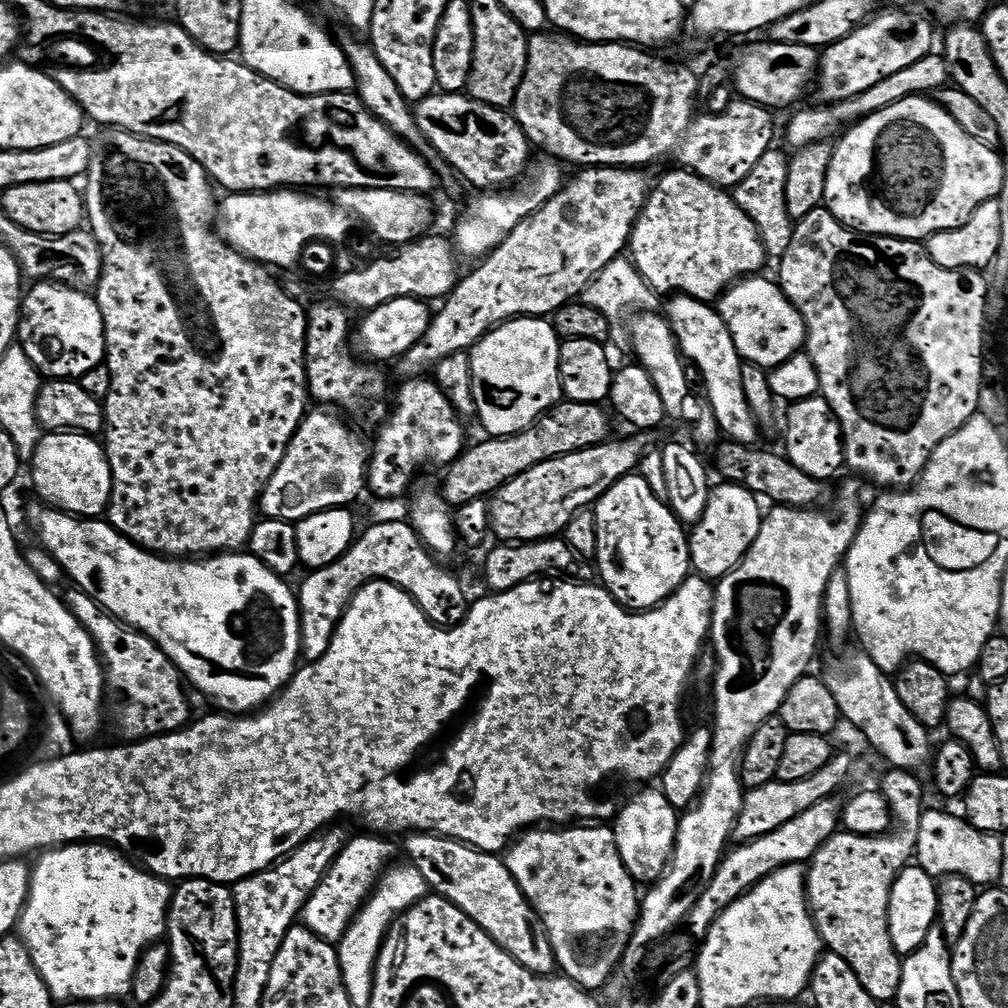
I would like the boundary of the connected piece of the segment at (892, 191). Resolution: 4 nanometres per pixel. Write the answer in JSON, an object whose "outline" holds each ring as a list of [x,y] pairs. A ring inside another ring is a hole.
{"outline":[[[924,94],[894,102],[886,106],[886,110],[857,120],[844,134],[840,145],[837,143],[832,149],[824,204],[847,228],[869,236],[927,241],[942,230],[962,226],[982,202],[997,199],[1006,183],[1001,153],[990,146],[982,146],[978,138],[970,138],[944,107]]]}

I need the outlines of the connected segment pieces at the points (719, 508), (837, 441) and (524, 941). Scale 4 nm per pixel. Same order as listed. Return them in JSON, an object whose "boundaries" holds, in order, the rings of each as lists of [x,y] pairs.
{"boundaries":[[[[720,482],[717,488],[715,485],[709,491],[706,510],[699,522],[691,529],[688,538],[692,572],[695,575],[703,576],[709,582],[718,582],[726,574],[733,572],[744,561],[744,555],[750,550],[750,546],[754,546],[754,538],[758,538],[758,530],[760,529],[760,521],[762,519],[759,503],[761,504],[761,501],[757,495],[751,492],[750,489],[744,488],[741,484]]],[[[817,394],[805,400],[795,401],[788,412],[788,421],[784,424],[784,448],[790,463],[808,474],[810,478],[829,482],[839,474],[844,462],[844,435],[840,429],[832,408],[824,397]]],[[[414,832],[405,840],[408,841],[402,848],[408,851],[407,859],[426,878],[435,895],[444,896],[458,906],[462,914],[469,916],[510,958],[526,966],[526,970],[536,976],[551,976],[557,971],[554,946],[550,946],[546,930],[499,855],[479,852],[468,844],[430,832]]]]}

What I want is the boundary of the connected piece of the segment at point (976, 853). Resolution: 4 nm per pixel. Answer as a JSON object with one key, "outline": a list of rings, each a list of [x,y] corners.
{"outline":[[[932,807],[925,810],[922,822],[918,822],[915,863],[933,878],[961,876],[977,886],[995,885],[1002,874],[1001,837],[991,832],[980,832],[969,824],[967,819],[957,816],[951,816],[948,812],[939,812]]]}

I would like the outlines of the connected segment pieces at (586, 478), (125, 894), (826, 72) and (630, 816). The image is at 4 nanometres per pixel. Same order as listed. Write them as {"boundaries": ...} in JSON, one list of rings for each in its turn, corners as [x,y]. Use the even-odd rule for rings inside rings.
{"boundaries":[[[[640,430],[629,440],[609,439],[607,442],[542,462],[526,474],[518,474],[499,488],[490,500],[491,535],[500,542],[550,540],[559,537],[578,513],[591,509],[614,482],[633,475],[640,459],[657,447],[657,433]]],[[[81,842],[78,844],[65,844],[58,848],[45,851],[37,864],[32,868],[32,885],[28,891],[28,901],[24,907],[24,913],[20,915],[18,935],[27,948],[30,949],[30,958],[34,966],[38,966],[38,974],[46,982],[53,1001],[60,1000],[114,1000],[119,1001],[120,996],[127,997],[132,991],[132,979],[136,973],[136,967],[146,948],[163,941],[168,931],[168,909],[172,907],[173,885],[163,876],[153,876],[151,872],[133,862],[123,852],[99,842]]],[[[884,12],[875,16],[856,28],[854,34],[842,38],[842,42],[834,42],[820,52],[814,96],[816,92],[821,105],[854,98],[862,94],[862,90],[878,86],[882,78],[890,78],[890,74],[898,74],[898,70],[906,70],[906,66],[914,66],[914,62],[922,62],[922,58],[933,55],[932,43],[936,40],[936,32],[932,29],[933,21],[927,15],[924,17],[920,12]]],[[[648,786],[637,791],[640,793],[629,804],[627,801],[614,817],[618,854],[626,870],[632,875],[632,879],[637,882],[659,880],[660,875],[666,871],[669,862],[672,861],[672,853],[678,848],[676,838],[680,829],[678,809],[670,806],[670,802],[659,787],[652,787],[656,786]]]]}

